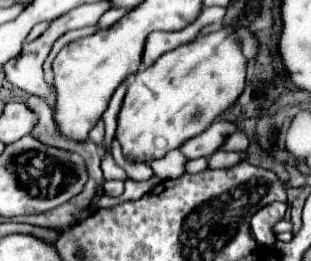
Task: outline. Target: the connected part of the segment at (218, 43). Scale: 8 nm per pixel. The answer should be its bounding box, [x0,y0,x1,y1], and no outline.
[116,25,248,159]

